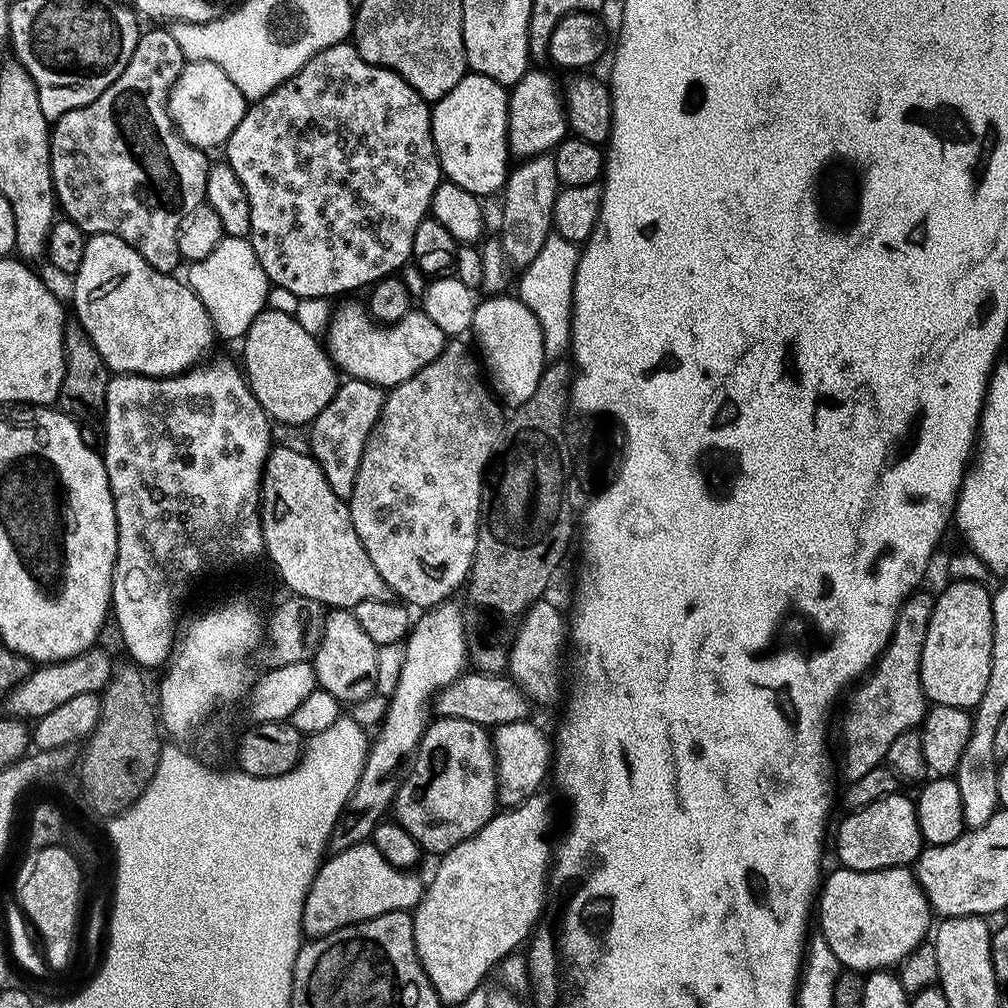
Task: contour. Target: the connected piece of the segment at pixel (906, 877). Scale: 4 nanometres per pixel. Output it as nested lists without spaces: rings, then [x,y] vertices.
[[[843,866],[837,869],[823,877],[818,892],[819,935],[845,969],[861,974],[895,969],[919,944],[925,943],[924,935],[929,935],[934,920],[920,883],[908,868],[877,872],[859,872]]]

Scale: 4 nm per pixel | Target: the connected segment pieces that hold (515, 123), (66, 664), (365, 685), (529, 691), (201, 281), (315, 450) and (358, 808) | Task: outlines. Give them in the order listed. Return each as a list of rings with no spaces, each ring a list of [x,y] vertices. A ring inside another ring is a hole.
[[[526,71],[508,94],[508,154],[517,161],[543,156],[555,150],[569,135],[561,85],[546,72]]]
[[[93,646],[88,651],[78,654],[69,660],[57,660],[55,664],[42,664],[33,667],[32,672],[6,697],[2,704],[9,717],[23,718],[28,722],[41,720],[50,710],[62,706],[62,702],[78,694],[101,693],[112,680],[114,663],[108,652],[101,646]]]
[[[332,610],[325,615],[324,633],[316,655],[310,663],[316,670],[316,683],[329,692],[341,705],[348,706],[355,700],[368,700],[377,695],[376,675],[378,646],[358,626],[352,610]]]
[[[541,598],[536,601],[535,604],[531,604],[525,611],[524,615],[521,616],[519,625],[514,633],[514,639],[511,641],[509,650],[508,650],[508,666],[506,669],[507,675],[511,677],[511,679],[515,680],[516,685],[520,687],[521,692],[524,693],[525,696],[528,697],[529,701],[535,702],[536,700],[540,704],[552,704],[555,702],[556,699],[561,699],[562,696],[562,684],[560,688],[560,667],[565,667],[566,664],[566,656],[564,660],[564,644],[566,648],[566,641],[569,639],[570,636],[570,628],[569,625],[566,623],[565,617],[564,620],[562,617],[560,617],[560,612],[558,609],[555,608],[554,605],[551,604],[550,601],[548,601],[548,598]]]
[[[225,236],[218,242],[218,246],[214,246],[210,254],[206,254],[206,258],[189,263],[187,268],[186,283],[192,293],[202,302],[212,323],[213,333],[224,340],[239,341],[243,338],[250,329],[250,324],[254,322],[254,318],[257,318],[259,312],[266,308],[270,289],[266,270],[262,270],[251,243],[242,236]]]
[[[345,379],[339,383],[337,392],[326,408],[312,419],[307,429],[309,431],[307,451],[318,462],[322,474],[326,474],[326,482],[330,482],[330,490],[334,490],[338,498],[349,500],[354,494],[362,454],[382,414],[385,395],[385,389],[377,384],[365,380]]]
[[[445,602],[427,609],[421,615],[424,617],[421,620],[419,617],[413,623],[406,637],[401,676],[397,688],[387,701],[388,713],[384,716],[384,725],[371,741],[358,786],[328,836],[329,853],[350,850],[350,846],[365,843],[372,831],[389,815],[400,782],[406,775],[405,765],[400,763],[404,759],[405,763],[420,745],[420,739],[430,723],[430,705],[442,689],[450,686],[466,671],[470,660],[470,639],[464,633],[464,616],[459,606],[452,603]]]

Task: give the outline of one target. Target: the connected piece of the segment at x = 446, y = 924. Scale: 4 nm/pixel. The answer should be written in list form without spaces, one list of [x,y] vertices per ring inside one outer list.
[[[543,794],[529,798],[516,808],[497,811],[478,834],[458,842],[439,857],[440,865],[427,881],[424,897],[412,912],[414,942],[418,958],[440,996],[441,1005],[459,1006],[479,989],[488,971],[517,951],[519,944],[533,935],[536,923],[544,912],[544,895],[550,885],[550,865],[554,848],[548,845],[548,827],[552,824],[552,808]]]

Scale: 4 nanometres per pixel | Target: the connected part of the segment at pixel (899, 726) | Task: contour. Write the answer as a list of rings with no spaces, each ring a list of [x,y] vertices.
[[[924,590],[913,592],[904,601],[892,636],[888,640],[888,645],[884,647],[884,651],[880,653],[879,660],[872,665],[867,675],[847,693],[847,696],[849,695],[848,705],[845,706],[844,717],[840,720],[840,756],[838,752],[838,764],[839,767],[840,764],[844,767],[845,781],[857,780],[862,778],[862,774],[881,767],[887,761],[888,751],[894,738],[898,738],[898,734],[913,731],[924,719],[926,697],[920,681],[920,663],[922,662],[922,646],[926,642],[926,630],[930,626],[932,601],[933,597],[927,596]]]

